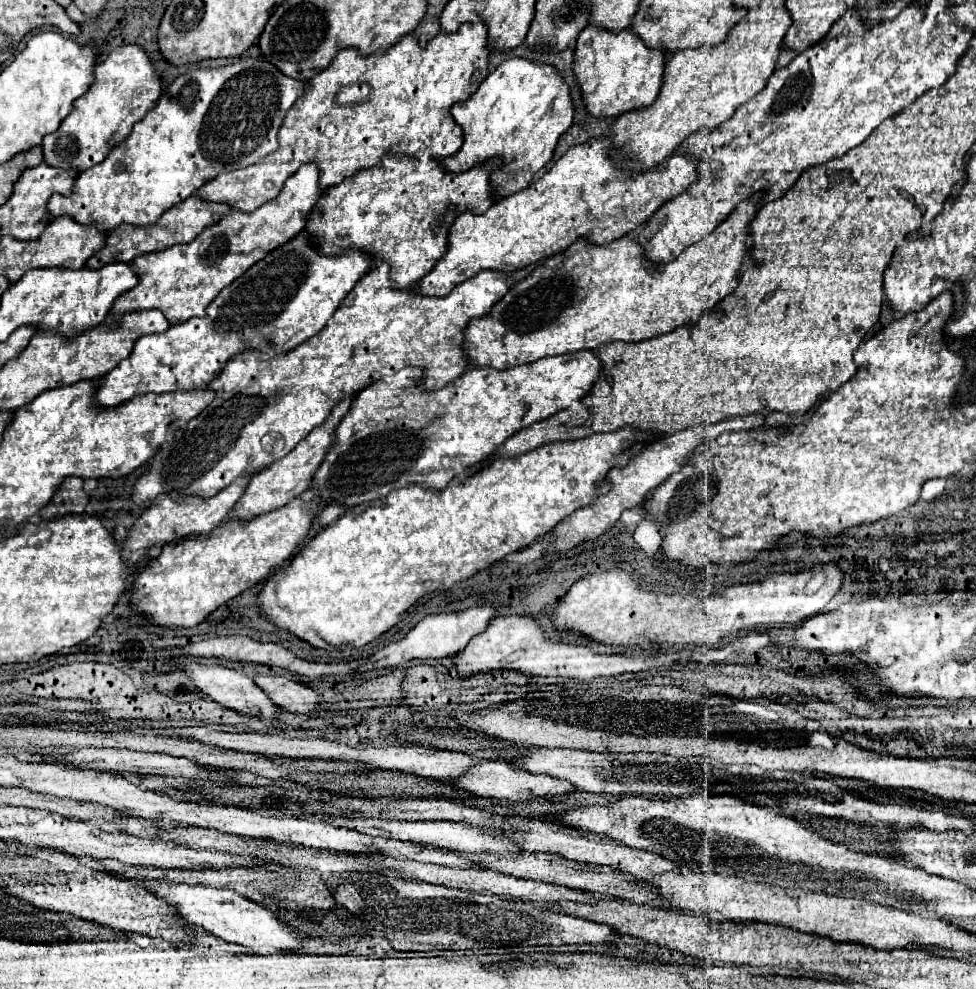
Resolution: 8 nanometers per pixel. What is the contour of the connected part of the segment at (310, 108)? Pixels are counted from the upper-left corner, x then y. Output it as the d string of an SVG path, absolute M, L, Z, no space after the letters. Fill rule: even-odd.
M482 23L460 25L454 35L436 35L426 45L426 51L420 49L412 35L370 57L360 57L354 49L344 49L334 57L330 67L306 81L304 97L298 97L284 117L274 153L246 169L214 177L196 195L204 201L226 203L242 213L252 213L276 199L286 179L304 163L318 165L320 187L326 189L362 169L381 166L392 169L403 157L450 157L462 145L462 129L456 127L450 107L476 93L486 75L488 49L486 27ZM354 83L372 87L368 101L338 105L338 91Z

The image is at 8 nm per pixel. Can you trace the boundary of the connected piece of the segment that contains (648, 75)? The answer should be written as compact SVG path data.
M586 27L574 49L574 77L580 85L584 107L592 117L618 117L622 113L648 107L658 95L664 75L664 51L644 45L630 29L610 33L596 27Z

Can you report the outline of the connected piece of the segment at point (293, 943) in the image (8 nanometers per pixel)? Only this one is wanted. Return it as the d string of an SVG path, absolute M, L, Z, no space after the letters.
M134 881L158 897L166 899L170 905L178 907L180 915L190 923L190 925L200 925L208 933L228 941L228 943L238 943L250 949L270 949L272 953L300 953L302 951L302 941L300 935L284 927L284 923L266 907L246 901L238 893L232 891L220 891L212 887L192 887L186 883L164 883L164 881Z

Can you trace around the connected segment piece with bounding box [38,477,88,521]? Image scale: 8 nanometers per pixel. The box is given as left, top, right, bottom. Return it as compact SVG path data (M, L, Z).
M68 477L60 489L54 493L54 497L50 499L50 503L40 509L40 517L44 521L68 515L68 513L82 513L86 503L88 503L88 495L82 491L82 479L80 477Z

